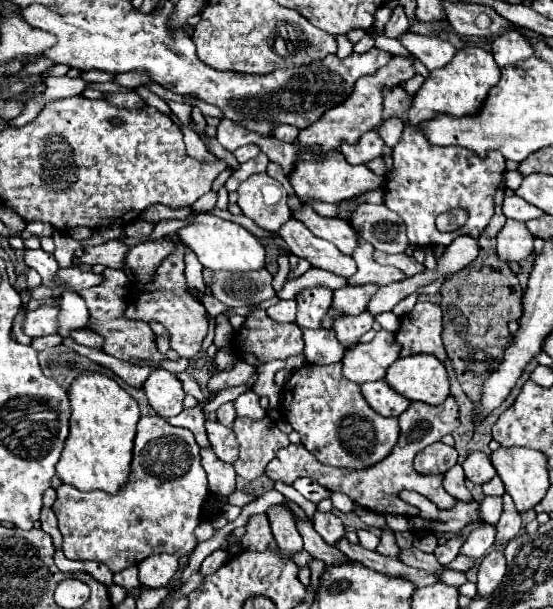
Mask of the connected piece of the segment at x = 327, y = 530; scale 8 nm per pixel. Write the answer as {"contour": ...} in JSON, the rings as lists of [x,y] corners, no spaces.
{"contour":[[[316,512],[314,516],[314,530],[324,538],[326,544],[330,546],[336,546],[336,542],[344,536],[344,526],[342,522],[334,516],[334,514],[322,514],[322,512]]]}

